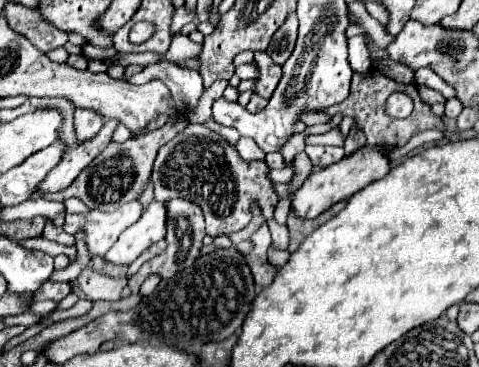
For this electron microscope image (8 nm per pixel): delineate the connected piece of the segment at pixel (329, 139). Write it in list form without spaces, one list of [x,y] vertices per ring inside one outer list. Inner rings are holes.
[[[335,127],[335,129],[331,129],[331,131],[323,133],[323,135],[313,135],[313,137],[307,137],[307,143],[311,143],[311,145],[321,143],[321,145],[339,145],[339,147],[343,147],[345,137],[341,135],[339,127]]]

